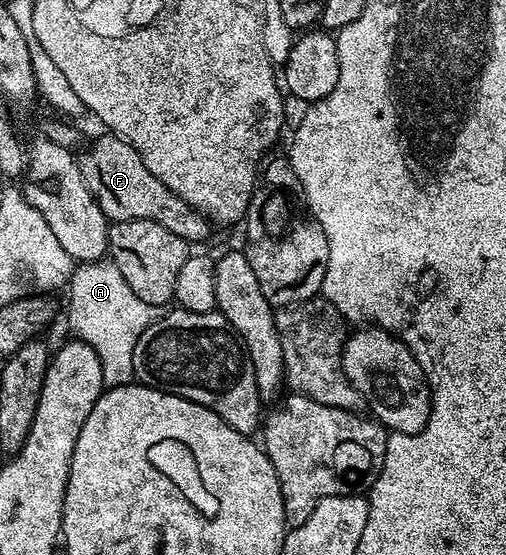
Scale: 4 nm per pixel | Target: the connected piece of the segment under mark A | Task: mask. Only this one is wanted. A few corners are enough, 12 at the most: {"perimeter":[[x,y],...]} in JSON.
{"perimeter":[[111,261],[77,263],[67,286],[78,339],[143,333],[155,308]]}

